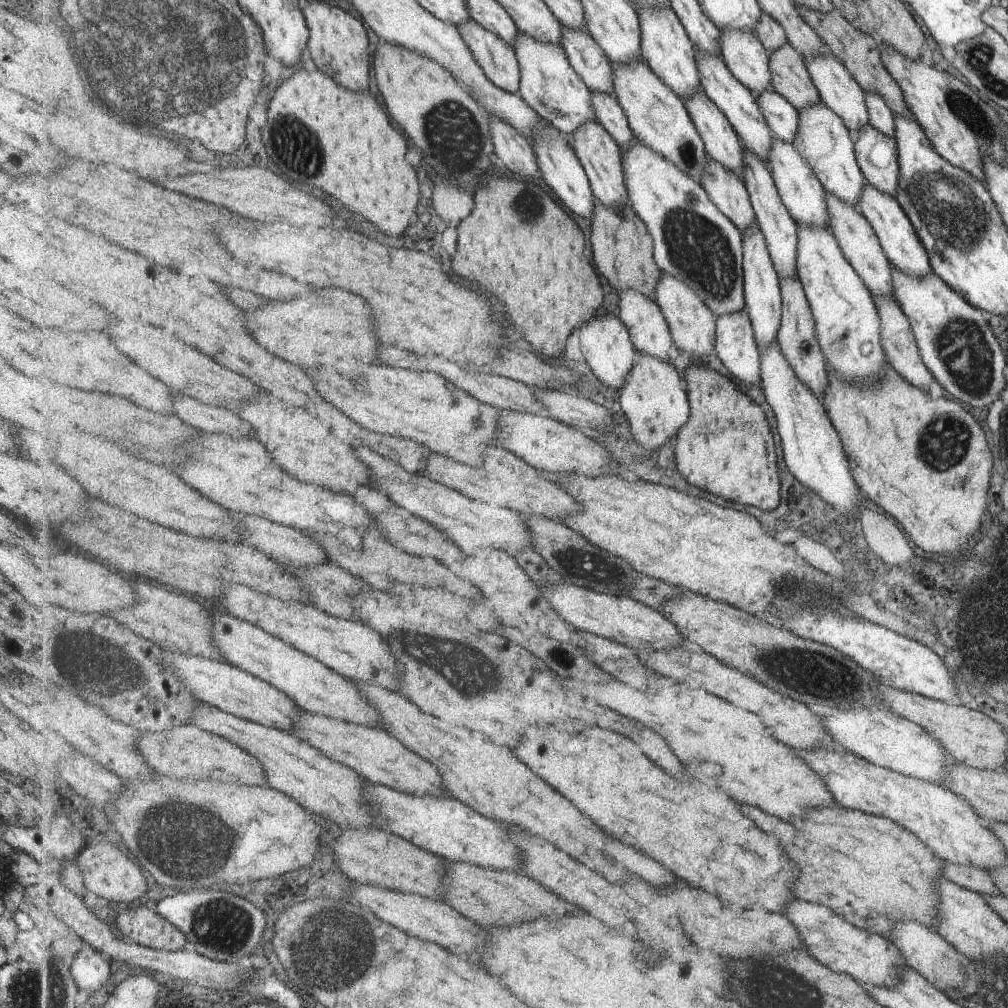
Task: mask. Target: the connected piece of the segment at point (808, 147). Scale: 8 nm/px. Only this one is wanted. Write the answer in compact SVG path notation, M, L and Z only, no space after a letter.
M825 102L813 104L800 111L800 126L794 144L803 158L814 168L828 192L833 192L847 204L858 207L865 190L866 178L859 166L855 142L846 121Z

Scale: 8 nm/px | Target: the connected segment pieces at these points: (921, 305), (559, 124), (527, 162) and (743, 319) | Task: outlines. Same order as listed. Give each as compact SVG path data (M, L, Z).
M893 268L893 298L906 316L917 352L944 394L971 408L990 406L1005 386L1005 358L983 314L935 273L911 276Z
M519 30L514 48L518 53L522 72L519 93L542 118L549 120L555 128L569 137L587 122L597 119L593 108L594 93L571 64L562 44L535 40L533 36Z
M488 115L495 143L494 152L503 166L525 179L541 178L538 156L529 138L507 124L507 120Z
M747 308L739 312L729 312L717 316L716 350L718 358L730 372L732 378L747 386L757 386L762 382L760 347L755 338L755 328Z

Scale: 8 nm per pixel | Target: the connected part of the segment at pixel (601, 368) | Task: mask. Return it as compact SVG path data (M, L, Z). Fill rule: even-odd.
M600 311L580 327L580 350L584 360L603 384L622 389L637 362L637 349L631 338L630 329L619 316Z

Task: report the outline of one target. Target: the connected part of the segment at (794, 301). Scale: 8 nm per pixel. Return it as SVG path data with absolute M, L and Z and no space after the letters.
M782 278L782 327L778 334L778 340L787 354L787 360L794 365L795 372L799 374L799 380L811 388L819 398L825 396L825 388L829 384L829 370L826 364L826 356L823 353L822 345L819 343L817 324L811 310L811 304L806 296L806 289L800 278Z

